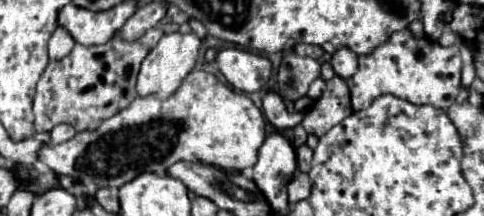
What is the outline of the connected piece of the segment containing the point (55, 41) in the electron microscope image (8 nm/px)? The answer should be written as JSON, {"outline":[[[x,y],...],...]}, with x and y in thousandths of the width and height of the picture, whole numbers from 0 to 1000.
{"outline":[[[120,125],[112,144],[112,162],[103,171],[103,199],[99,199],[99,245],[103,245],[103,273],[128,273],[145,245],[145,227],[153,227],[157,190],[145,171],[145,153],[128,125]]]}

